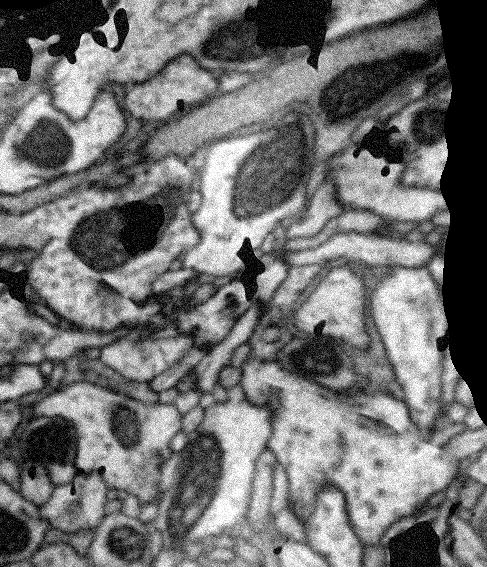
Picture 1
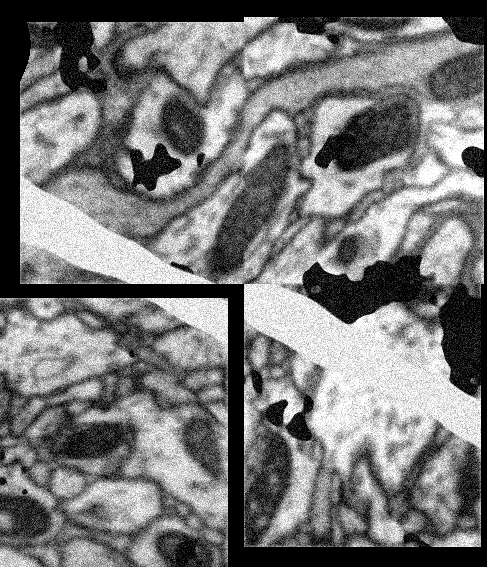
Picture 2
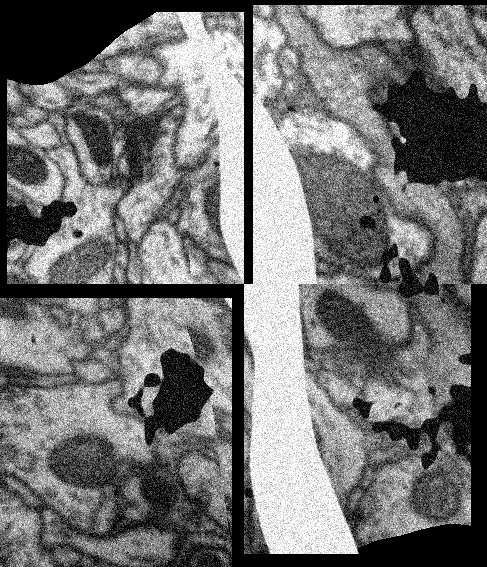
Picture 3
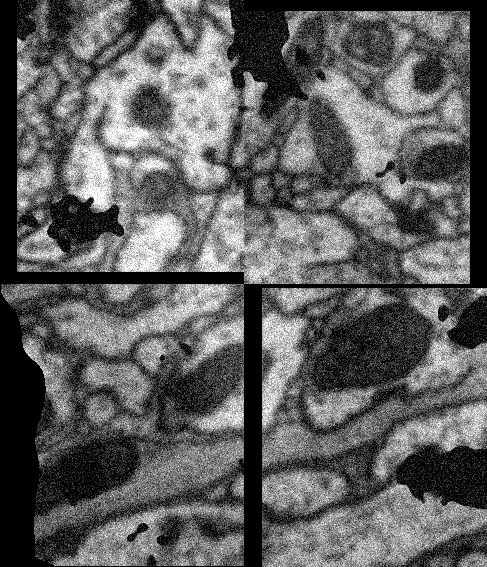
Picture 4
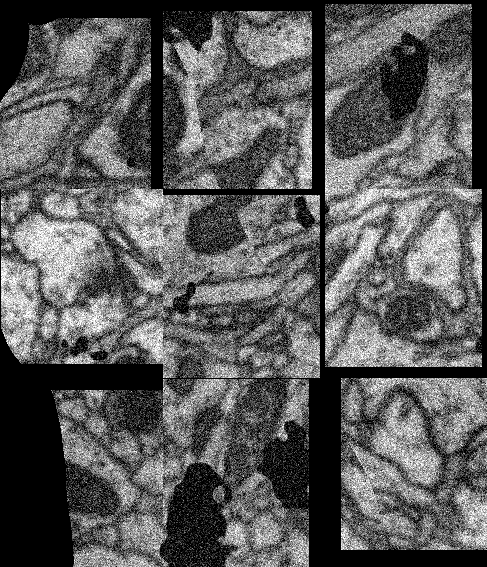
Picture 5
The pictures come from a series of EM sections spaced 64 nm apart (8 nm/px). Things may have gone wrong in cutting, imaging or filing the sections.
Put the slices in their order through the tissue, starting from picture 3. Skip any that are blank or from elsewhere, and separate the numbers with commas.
3, 4, 2, 1, 5

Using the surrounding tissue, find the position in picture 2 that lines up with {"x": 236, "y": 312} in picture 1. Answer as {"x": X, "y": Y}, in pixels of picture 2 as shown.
{"x": 352, "y": 266}

